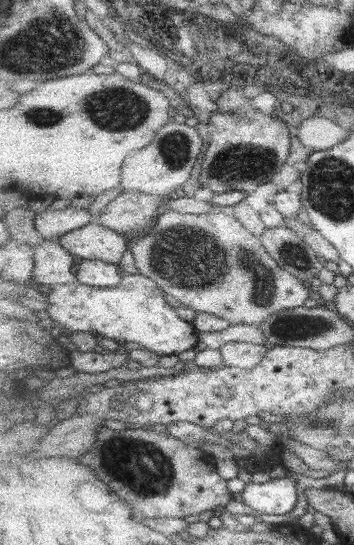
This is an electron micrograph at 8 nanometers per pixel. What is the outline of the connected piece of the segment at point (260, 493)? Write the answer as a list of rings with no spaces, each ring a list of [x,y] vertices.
[[[293,477],[271,478],[268,482],[249,482],[242,499],[255,513],[285,515],[291,513],[299,501],[300,481]]]

